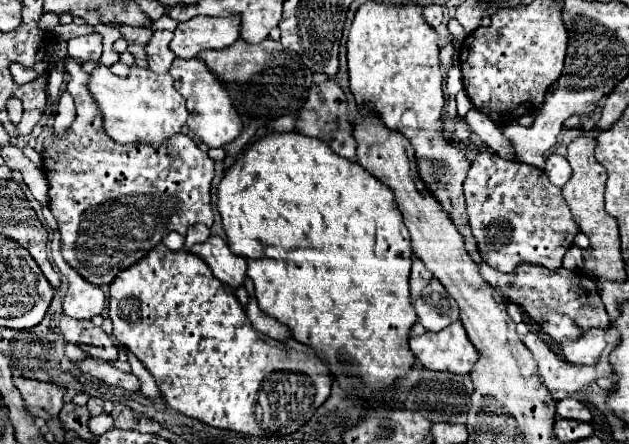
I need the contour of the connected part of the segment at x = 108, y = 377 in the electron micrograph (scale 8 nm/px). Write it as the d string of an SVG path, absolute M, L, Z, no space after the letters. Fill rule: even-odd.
M83 359L83 361L75 361L75 367L87 375L91 375L93 379L103 381L105 385L113 385L113 387L121 387L127 391L139 391L139 381L133 373L123 373L117 367L113 367L107 361L101 359Z

